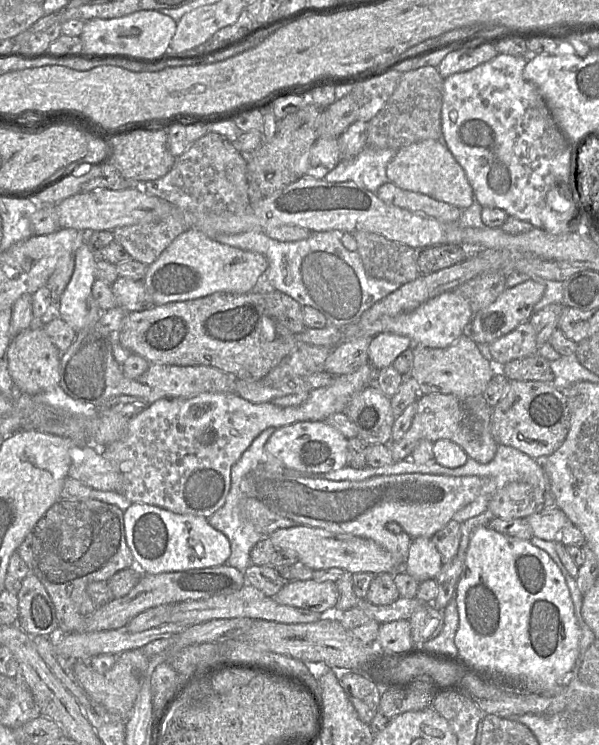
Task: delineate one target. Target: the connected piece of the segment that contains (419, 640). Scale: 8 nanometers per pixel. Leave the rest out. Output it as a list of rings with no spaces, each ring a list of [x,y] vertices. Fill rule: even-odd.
[[[433,604],[420,606],[408,619],[414,646],[419,646],[437,637],[444,626],[443,611]]]

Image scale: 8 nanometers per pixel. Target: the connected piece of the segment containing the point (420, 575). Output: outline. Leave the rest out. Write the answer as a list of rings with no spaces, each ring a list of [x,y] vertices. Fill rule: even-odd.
[[[419,537],[411,540],[404,571],[419,583],[436,579],[441,571],[443,559],[431,539]]]

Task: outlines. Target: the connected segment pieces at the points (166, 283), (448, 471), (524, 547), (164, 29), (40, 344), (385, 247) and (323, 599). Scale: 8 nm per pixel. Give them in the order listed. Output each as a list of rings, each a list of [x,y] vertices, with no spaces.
[[[190,228],[174,241],[147,268],[143,278],[154,306],[188,301],[218,292],[244,294],[261,282],[268,268],[265,256],[222,244]]]
[[[498,445],[496,453],[492,460],[488,463],[480,463],[472,458],[468,458],[467,462],[457,468],[448,468],[440,465],[436,461],[428,461],[427,463],[417,464],[413,460],[405,459],[401,461],[396,461],[395,463],[379,468],[366,467],[364,469],[357,469],[347,465],[339,470],[331,471],[328,473],[321,473],[315,475],[316,478],[325,478],[334,481],[363,481],[365,479],[383,476],[383,475],[399,475],[399,474],[411,474],[411,473],[421,473],[421,474],[435,474],[435,475],[449,475],[449,476],[479,476],[483,478],[484,487],[480,495],[471,503],[457,511],[453,519],[459,524],[464,521],[478,516],[488,509],[488,503],[494,493],[501,489],[506,483],[509,482],[522,482],[528,483],[538,487],[549,487],[549,480],[545,475],[542,466],[539,461],[529,457],[528,455],[522,453],[521,451],[512,448],[510,446]]]
[[[487,525],[477,527],[470,538],[455,600],[459,626],[454,642],[458,655],[473,666],[521,677],[532,689],[543,693],[561,690],[577,669],[580,629],[568,586],[551,557],[529,540],[501,534]]]
[[[156,10],[137,11],[126,16],[112,19],[94,18],[85,21],[81,35],[82,50],[79,54],[88,58],[100,58],[104,56],[121,56],[126,58],[154,61],[166,55],[176,55],[169,53],[170,44],[176,31],[176,22],[169,16]]]
[[[35,322],[13,337],[5,358],[11,377],[23,394],[33,397],[60,385],[61,353],[45,332],[43,322]]]
[[[357,231],[352,235],[369,276],[400,287],[421,275],[418,250],[372,232]]]
[[[294,580],[288,582],[274,597],[282,605],[323,613],[336,609],[339,593],[336,582]]]

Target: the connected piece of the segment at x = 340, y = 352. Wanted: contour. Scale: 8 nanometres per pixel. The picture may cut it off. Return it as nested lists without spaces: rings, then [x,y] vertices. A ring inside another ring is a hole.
[[[371,338],[342,341],[326,359],[324,372],[339,376],[352,373],[359,367],[370,363],[370,341]]]

